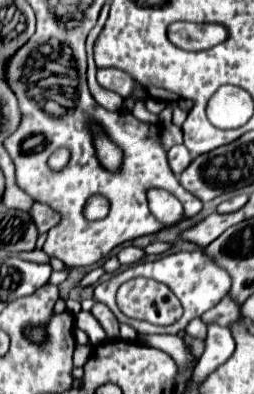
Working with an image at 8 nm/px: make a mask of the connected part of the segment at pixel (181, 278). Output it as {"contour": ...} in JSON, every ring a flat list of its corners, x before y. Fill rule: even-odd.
{"contour":[[197,249,197,251,191,251,191,253,163,255,161,259,153,261,153,263,137,263,135,267,129,267,127,271,119,273,119,275,113,275,109,281,99,283,99,285,95,287,95,299,101,301,101,303,105,303,105,305,115,313,115,317,119,319,119,323,131,325,131,327,133,327,137,333,141,333,141,335,143,335,143,333,173,333,173,335,177,335,179,331,183,331,183,329,187,327,187,323,189,323,193,317,201,317,205,311,209,311,211,307,215,307,215,305,223,299,223,295,229,293,229,289,231,289,231,275,229,275,223,267,219,267,219,265,213,261,213,257,209,257,205,251],[135,277,149,277,149,279,155,279,155,281,167,285,167,287,177,295,177,299,179,299,181,305,183,305,183,315,181,315,181,319,175,321,173,325,161,325,161,327,159,327,159,325,153,325,153,323,147,323,147,321,137,321,137,319,125,317,125,315,119,311,117,303,115,303,115,293,117,293,117,289,119,289,125,281,131,281,131,279,135,279]]}

